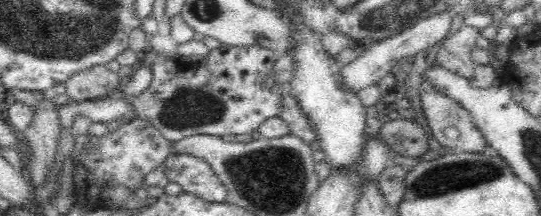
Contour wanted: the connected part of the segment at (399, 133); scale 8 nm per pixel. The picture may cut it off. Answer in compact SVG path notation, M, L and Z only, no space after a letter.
M401 118L388 121L377 133L391 146L395 155L415 158L429 151L429 136L415 120Z

